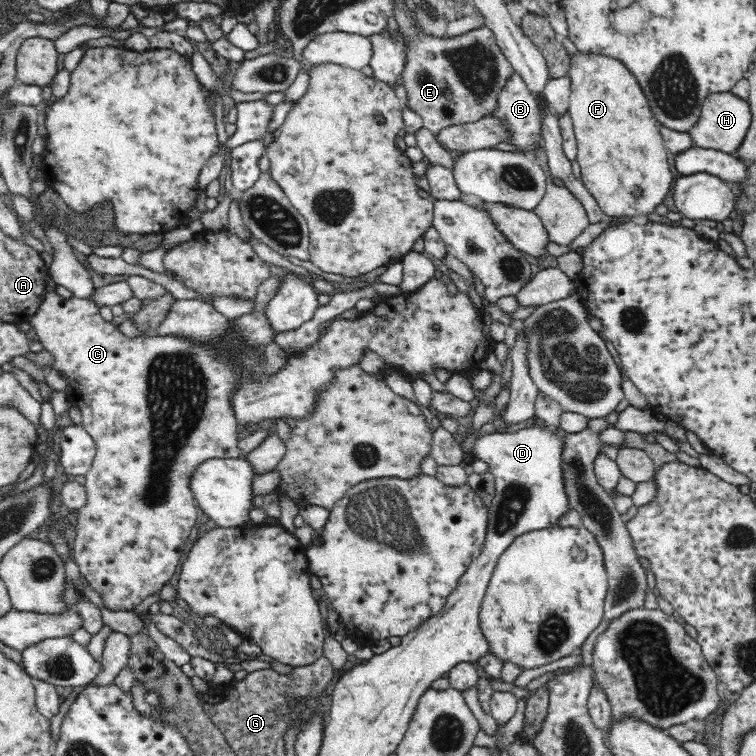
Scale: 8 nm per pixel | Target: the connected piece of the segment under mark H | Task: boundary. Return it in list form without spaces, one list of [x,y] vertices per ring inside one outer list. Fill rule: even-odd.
[[[726,92],[724,94],[712,94],[706,98],[696,124],[687,133],[690,135],[691,144],[694,147],[719,150],[732,155],[742,144],[750,124],[751,114],[747,101]]]

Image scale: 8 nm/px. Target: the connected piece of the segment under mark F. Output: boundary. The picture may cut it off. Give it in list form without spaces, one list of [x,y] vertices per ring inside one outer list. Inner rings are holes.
[[[576,54],[567,73],[571,78],[569,113],[577,146],[575,159],[580,165],[580,179],[595,198],[602,212],[611,219],[646,216],[662,206],[674,186],[668,152],[658,131],[658,122],[644,93],[634,78],[617,60],[606,56]]]

